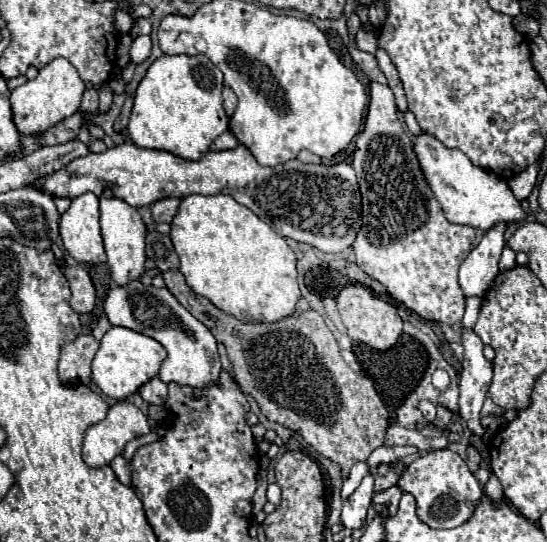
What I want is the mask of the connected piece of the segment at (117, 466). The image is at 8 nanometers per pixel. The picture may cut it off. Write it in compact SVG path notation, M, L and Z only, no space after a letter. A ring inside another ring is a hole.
M117 456L117 458L111 462L111 468L113 468L113 472L117 474L117 478L119 478L125 486L129 486L129 484L131 484L131 470L129 470L129 462L127 462L123 456Z

